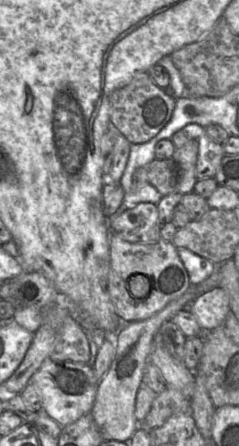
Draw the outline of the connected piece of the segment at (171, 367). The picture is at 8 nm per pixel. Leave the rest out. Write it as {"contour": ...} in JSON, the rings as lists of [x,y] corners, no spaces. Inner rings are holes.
{"contour":[[[153,340],[149,362],[161,372],[167,387],[180,390],[185,396],[192,397],[195,387],[195,372],[189,370],[182,360],[175,358],[163,344]]]}

